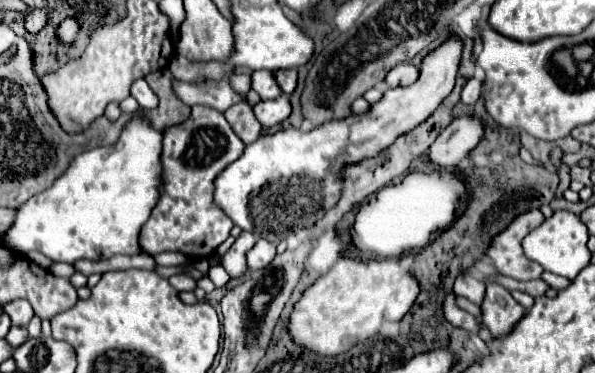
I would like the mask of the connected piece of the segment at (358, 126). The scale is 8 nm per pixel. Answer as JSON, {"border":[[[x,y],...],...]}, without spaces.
{"border":[[[457,37],[447,39],[423,59],[417,83],[387,89],[381,101],[371,103],[369,111],[363,115],[327,121],[311,131],[285,129],[269,137],[259,137],[245,147],[237,161],[217,175],[217,207],[221,207],[243,231],[255,231],[255,237],[265,237],[271,243],[279,243],[291,233],[313,227],[337,205],[343,189],[339,175],[345,167],[377,157],[383,149],[391,147],[397,137],[423,123],[453,91],[461,49],[463,45]]]}

